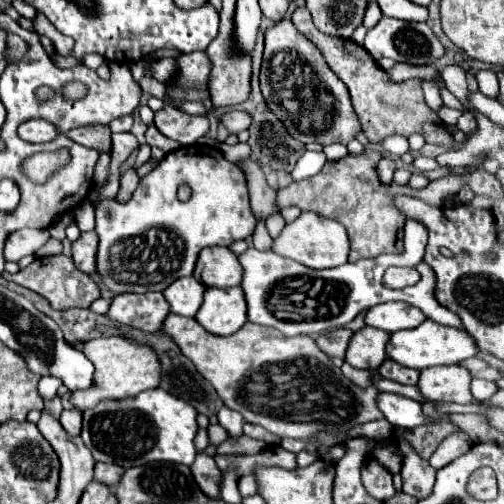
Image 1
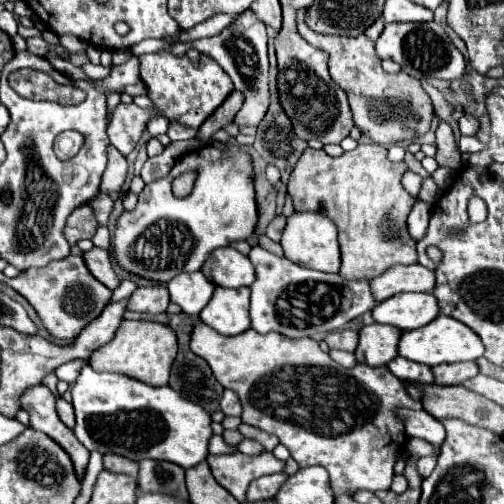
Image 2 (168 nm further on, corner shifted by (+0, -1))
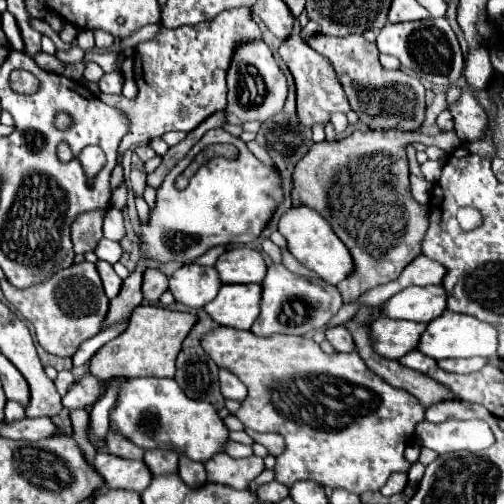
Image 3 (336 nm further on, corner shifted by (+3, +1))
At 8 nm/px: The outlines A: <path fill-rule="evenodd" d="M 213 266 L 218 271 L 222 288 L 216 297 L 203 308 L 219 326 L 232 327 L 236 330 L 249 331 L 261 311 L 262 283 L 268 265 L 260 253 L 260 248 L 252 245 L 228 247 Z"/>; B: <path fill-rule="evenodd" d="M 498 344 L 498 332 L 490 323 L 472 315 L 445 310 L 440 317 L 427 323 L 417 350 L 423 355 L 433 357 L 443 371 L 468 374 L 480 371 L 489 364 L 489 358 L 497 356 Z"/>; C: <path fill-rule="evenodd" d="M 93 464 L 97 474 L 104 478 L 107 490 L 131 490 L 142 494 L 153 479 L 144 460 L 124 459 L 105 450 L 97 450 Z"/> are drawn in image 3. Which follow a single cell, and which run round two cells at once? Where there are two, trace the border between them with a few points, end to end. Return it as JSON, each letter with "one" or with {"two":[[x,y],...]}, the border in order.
{"A":{"two":[[223,284],[248,282],[260,284]]},"B":{"two":[[488,358],[448,357],[440,358],[437,361]]},"C":"one"}

